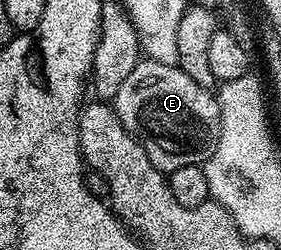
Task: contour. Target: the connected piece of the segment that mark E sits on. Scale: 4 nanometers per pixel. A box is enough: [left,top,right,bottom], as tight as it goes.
[115,62,220,172]

